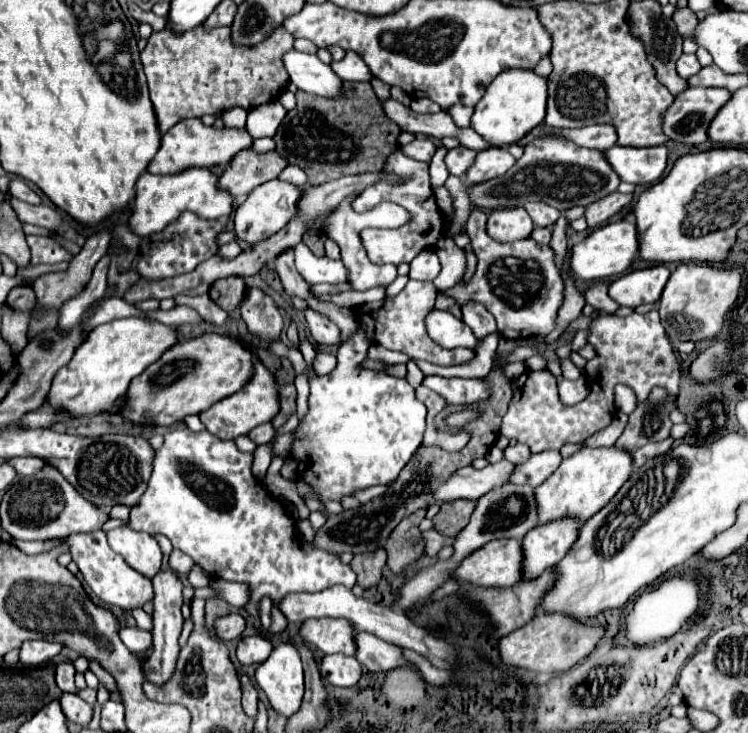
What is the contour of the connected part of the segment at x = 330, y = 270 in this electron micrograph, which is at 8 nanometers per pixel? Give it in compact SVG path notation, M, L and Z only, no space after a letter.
M298 243L294 247L296 255L296 269L298 273L310 283L330 283L340 285L348 283L348 273L342 261L334 261L328 257L316 257L304 243Z

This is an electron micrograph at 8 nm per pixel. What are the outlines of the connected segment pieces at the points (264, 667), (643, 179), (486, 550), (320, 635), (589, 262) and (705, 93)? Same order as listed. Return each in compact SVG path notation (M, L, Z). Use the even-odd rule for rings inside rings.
M280 643L270 657L258 665L256 683L268 695L270 705L284 717L294 715L300 709L304 695L302 663L292 643Z
M614 145L606 151L606 159L618 177L626 183L646 185L656 181L666 169L668 149L664 145L650 149L626 149Z
M496 539L468 555L454 575L478 587L512 587L522 581L522 541Z
M308 619L302 623L300 637L322 653L354 655L356 629L346 619Z
M625 218L612 221L602 227L596 227L594 231L590 231L590 235L582 243L576 243L572 247L570 271L576 279L586 279L586 281L612 277L612 275L626 271L632 265L632 261L638 257L638 251L640 249L638 249L638 233L636 233L635 223Z
M690 87L690 89L678 93L674 97L674 103L670 105L670 109L666 109L666 113L662 117L662 131L672 141L680 141L680 143L686 143L686 145L704 143L708 139L706 129L708 129L710 121L714 119L718 109L722 109L722 105L726 105L728 99L730 99L730 91L726 91L722 87L708 87L708 89Z

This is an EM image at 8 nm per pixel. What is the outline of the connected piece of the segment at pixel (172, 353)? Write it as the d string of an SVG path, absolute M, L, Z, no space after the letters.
M204 333L182 341L170 347L158 363L150 365L130 383L130 401L122 409L122 415L136 423L152 421L156 425L172 425L182 421L186 415L206 411L212 403L242 389L252 377L252 365L252 351L238 339L218 333Z

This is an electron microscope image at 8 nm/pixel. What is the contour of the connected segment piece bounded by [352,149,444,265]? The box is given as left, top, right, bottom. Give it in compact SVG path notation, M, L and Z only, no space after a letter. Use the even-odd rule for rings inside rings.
M396 149L396 153L392 153L384 167L386 173L398 173L398 175L406 175L408 181L404 185L382 185L376 183L372 187L368 187L364 193L360 193L354 201L352 201L352 209L358 213L364 213L368 209L372 209L374 205L382 203L382 201L394 201L402 207L406 207L412 213L412 221L400 229L368 229L368 231L360 231L360 239L362 245L368 253L368 259L376 265L384 265L384 263L392 263L392 265L400 265L400 263L410 263L418 253L422 253L422 249L434 249L436 243L442 239L444 235L444 221L442 221L442 213L436 205L434 199L434 191L430 187L430 179L428 179L428 163L420 163L414 159L406 159L400 149Z

